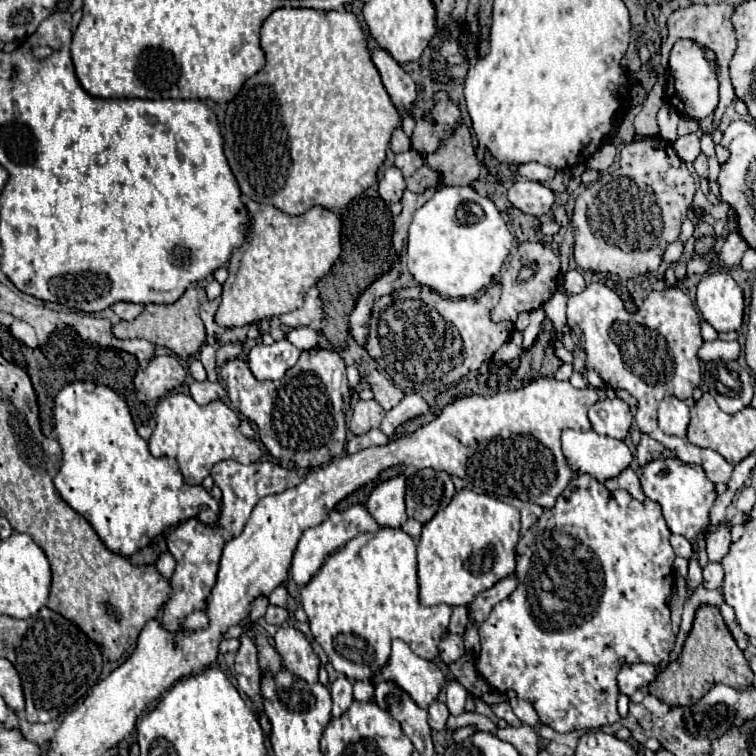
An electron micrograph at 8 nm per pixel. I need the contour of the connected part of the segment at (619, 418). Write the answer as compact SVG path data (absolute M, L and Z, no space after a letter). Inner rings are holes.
M606 398L590 406L588 418L594 432L622 440L626 438L634 416L630 414L628 404L622 402L620 398L612 398L612 400Z

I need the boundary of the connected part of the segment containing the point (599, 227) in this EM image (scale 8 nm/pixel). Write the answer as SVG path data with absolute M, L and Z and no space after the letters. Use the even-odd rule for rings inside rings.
M648 136L642 140L632 140L620 148L620 168L616 172L600 176L594 184L576 198L572 214L574 230L574 258L580 268L588 268L600 274L614 274L622 280L630 280L648 270L656 270L662 262L662 254L668 244L680 238L680 224L686 216L694 198L694 178L690 176L686 164L678 158L670 142Z

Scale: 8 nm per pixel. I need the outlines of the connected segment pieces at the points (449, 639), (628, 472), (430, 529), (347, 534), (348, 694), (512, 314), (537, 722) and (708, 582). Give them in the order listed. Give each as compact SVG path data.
M446 634L446 636L440 640L440 644L438 644L438 652L440 652L440 660L442 660L442 662L446 662L446 664L456 662L458 658L462 658L462 654L466 654L462 636Z
M626 468L620 476L616 476L614 480L608 480L606 482L606 486L610 488L610 490L626 490L626 492L630 492L630 496L632 498L636 498L636 500L646 500L646 496L642 494L642 488L640 488L640 482L638 482L638 476L636 476L636 472L632 470L632 468Z
M472 490L456 492L454 500L440 512L434 514L430 522L424 524L418 542L418 584L420 584L420 604L448 604L448 606L468 606L480 592L492 588L498 580L506 578L516 568L516 544L520 538L520 516L512 504L498 498L476 494Z
M354 504L354 506L350 506L350 508L342 510L342 512L332 510L322 524L304 530L304 534L302 534L300 542L298 542L298 548L294 552L294 560L292 560L292 578L294 578L294 582L298 586L308 584L310 576L314 576L314 572L318 572L318 568L322 566L322 562L324 562L324 558L328 554L332 554L334 550L342 548L356 534L360 534L360 532L376 532L380 528L382 526L372 518L372 514L366 510L364 504Z
M338 676L330 688L330 694L332 694L332 718L338 718L350 708L352 700L354 700L352 698L352 684L348 682L346 676Z
M522 242L516 250L516 254L510 258L506 272L500 278L502 284L502 296L498 306L490 312L494 322L502 322L502 320L512 320L516 322L516 316L524 310L534 310L538 306L542 306L556 290L556 280L560 274L560 258L558 254L554 254L550 248L546 248L540 242Z
M510 698L510 704L512 704L514 714L516 714L524 724L528 724L528 726L546 726L546 724L540 720L536 708L534 708L530 702L518 700L518 698Z
M708 562L702 568L702 572L704 572L704 586L706 588L720 588L722 586L724 574L722 574L722 566L718 562Z

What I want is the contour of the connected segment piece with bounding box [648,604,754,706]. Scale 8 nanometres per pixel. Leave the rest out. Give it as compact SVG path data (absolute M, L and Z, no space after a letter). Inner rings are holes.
M704 604L696 610L692 630L686 636L680 658L670 662L666 668L658 672L656 680L648 684L648 692L658 700L666 702L668 706L688 706L694 704L694 700L700 700L712 684L726 684L732 686L734 690L746 690L752 684L752 680L754 674L748 666L748 660L744 658L744 652L736 646L732 634L724 626L720 610L716 606ZM688 652L690 652L690 666L686 664Z

